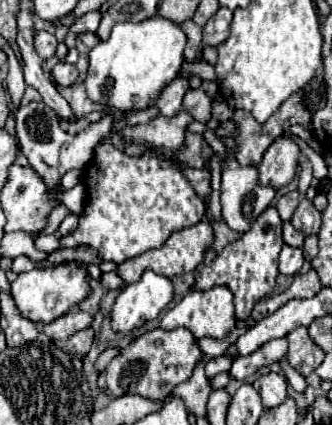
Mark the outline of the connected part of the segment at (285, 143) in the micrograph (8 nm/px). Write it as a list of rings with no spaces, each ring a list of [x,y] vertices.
[[[283,135],[275,139],[265,151],[263,161],[259,165],[259,183],[273,185],[275,189],[287,185],[297,171],[299,155],[301,149],[291,137]]]

